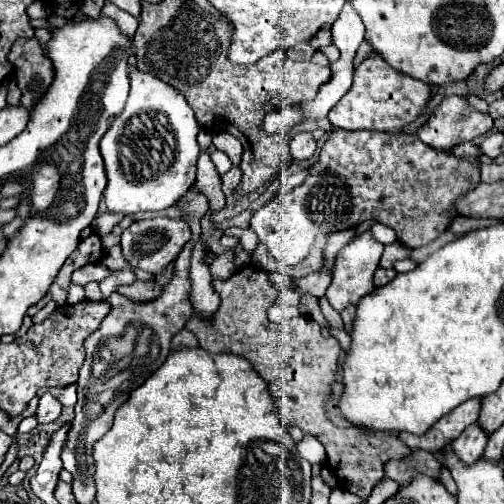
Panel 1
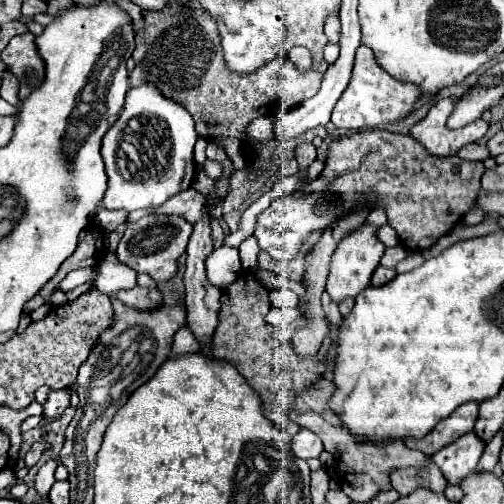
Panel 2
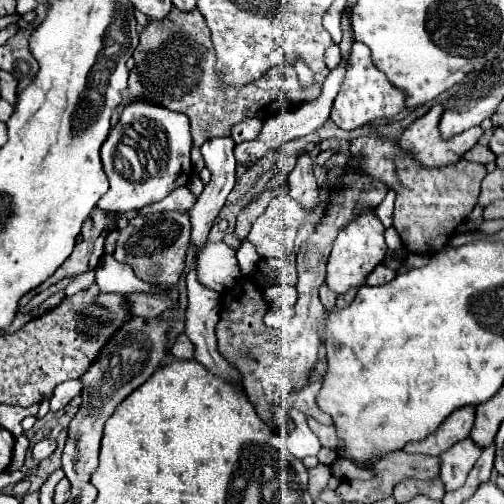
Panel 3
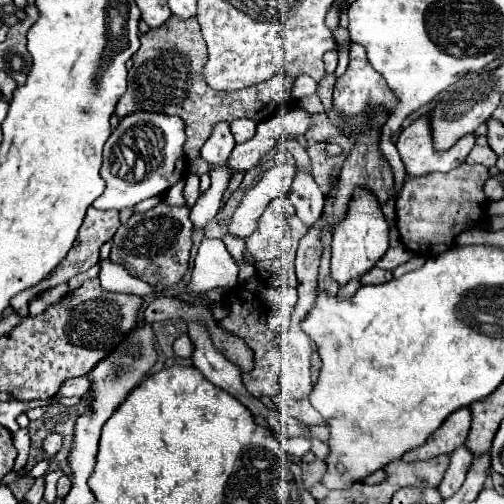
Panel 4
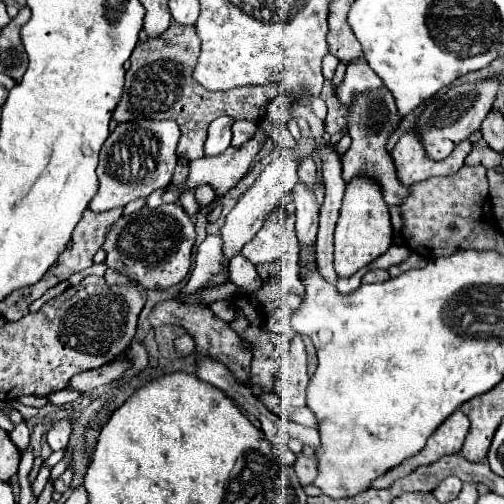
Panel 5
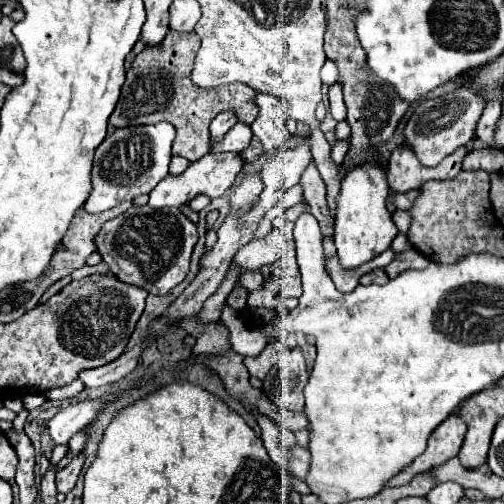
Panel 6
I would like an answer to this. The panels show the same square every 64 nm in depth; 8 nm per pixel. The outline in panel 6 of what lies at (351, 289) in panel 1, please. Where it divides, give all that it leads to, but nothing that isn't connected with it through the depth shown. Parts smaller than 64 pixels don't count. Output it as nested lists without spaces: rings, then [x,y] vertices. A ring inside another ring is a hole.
[[[368,160],[364,164],[358,164],[358,168],[352,168],[344,176],[340,194],[336,198],[336,234],[334,234],[342,266],[356,268],[390,248],[392,240],[398,234],[398,228],[394,226],[386,210],[386,196],[388,196],[386,170],[378,162]]]

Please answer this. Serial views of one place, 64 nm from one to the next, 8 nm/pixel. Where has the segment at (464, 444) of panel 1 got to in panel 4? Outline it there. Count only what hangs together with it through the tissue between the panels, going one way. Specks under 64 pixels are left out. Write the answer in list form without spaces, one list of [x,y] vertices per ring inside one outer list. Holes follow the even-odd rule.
[[[460,446],[460,448],[456,448],[456,452],[450,454],[450,468],[448,468],[448,474],[444,476],[442,484],[438,486],[442,500],[450,498],[450,496],[462,486],[464,476],[466,476],[466,470],[468,470],[468,466],[472,464],[472,460],[474,460],[474,456],[468,452],[466,446]]]

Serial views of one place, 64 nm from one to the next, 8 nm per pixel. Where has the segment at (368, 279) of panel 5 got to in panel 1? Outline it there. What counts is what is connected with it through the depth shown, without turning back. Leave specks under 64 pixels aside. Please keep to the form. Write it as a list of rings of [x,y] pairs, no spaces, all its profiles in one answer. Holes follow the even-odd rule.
[[[378,268],[376,270],[376,274],[374,274],[374,284],[376,286],[384,286],[384,284],[388,284],[392,278],[396,276],[396,270],[394,268]]]

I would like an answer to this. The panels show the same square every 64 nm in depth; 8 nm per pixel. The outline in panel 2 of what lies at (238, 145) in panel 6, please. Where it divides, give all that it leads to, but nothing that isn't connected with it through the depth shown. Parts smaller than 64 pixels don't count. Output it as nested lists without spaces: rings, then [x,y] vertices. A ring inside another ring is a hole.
[[[268,116],[254,118],[246,126],[246,132],[244,134],[248,138],[252,138],[252,140],[268,140],[268,138],[272,138],[272,118],[268,118]]]

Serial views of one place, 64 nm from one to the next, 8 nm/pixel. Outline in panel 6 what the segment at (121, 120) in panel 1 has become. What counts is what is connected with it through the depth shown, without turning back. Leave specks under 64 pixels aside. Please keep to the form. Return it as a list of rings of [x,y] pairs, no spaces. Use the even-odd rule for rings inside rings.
[[[158,122],[152,126],[122,128],[106,136],[104,142],[94,152],[92,162],[92,192],[84,202],[84,210],[98,214],[114,208],[124,200],[134,200],[140,194],[150,194],[150,190],[168,176],[168,164],[172,158],[170,146],[176,136],[176,130],[168,122]]]

